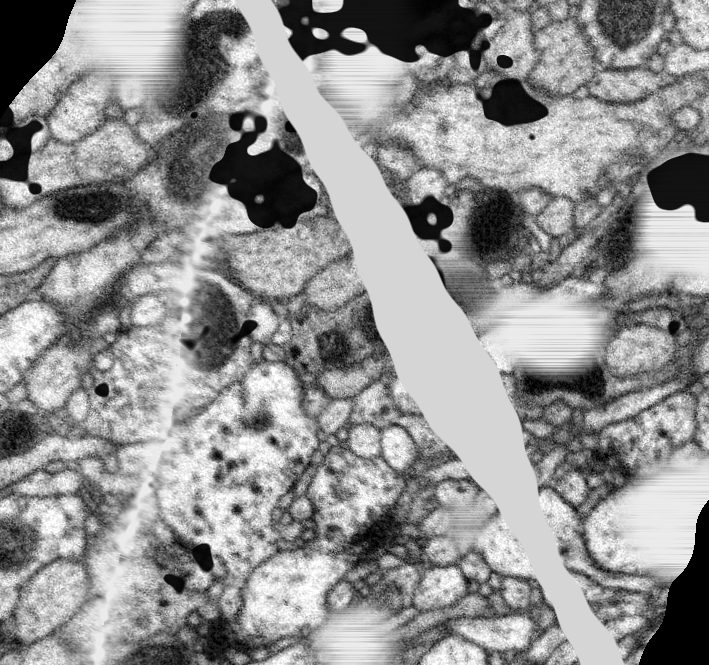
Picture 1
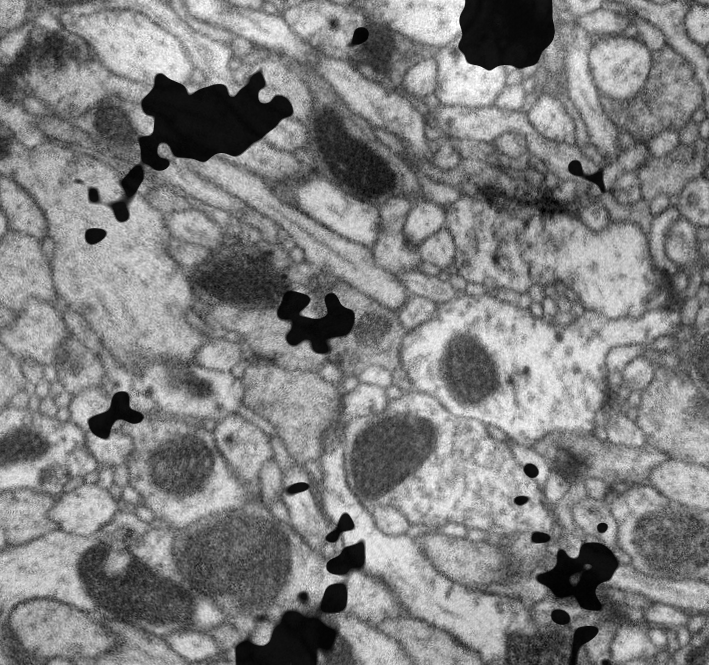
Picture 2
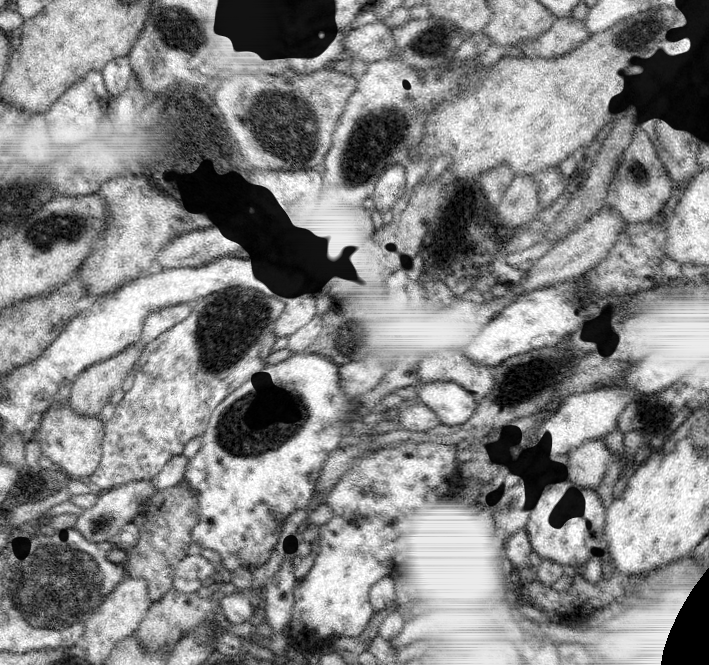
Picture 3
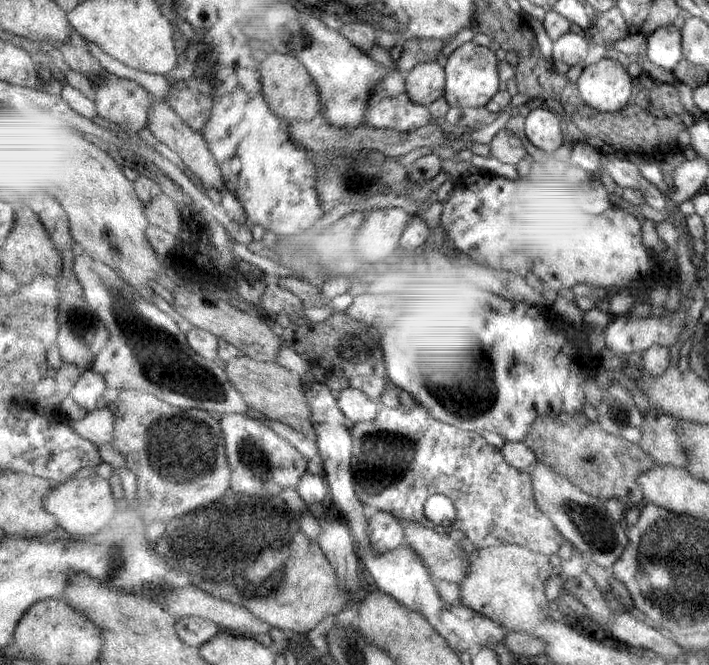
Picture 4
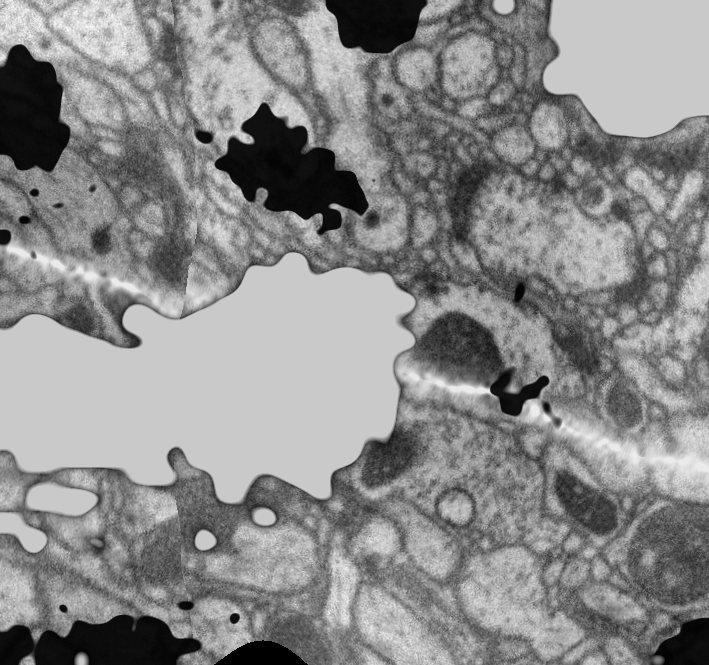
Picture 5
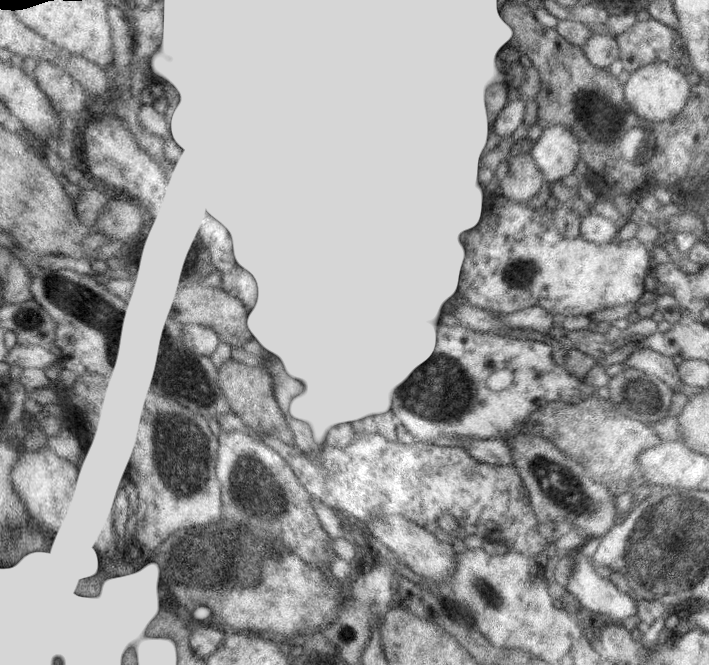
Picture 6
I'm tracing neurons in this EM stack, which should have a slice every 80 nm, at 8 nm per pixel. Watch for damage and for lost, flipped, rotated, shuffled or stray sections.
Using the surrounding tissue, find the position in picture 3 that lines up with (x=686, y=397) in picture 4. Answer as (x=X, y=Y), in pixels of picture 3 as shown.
(x=198, y=638)

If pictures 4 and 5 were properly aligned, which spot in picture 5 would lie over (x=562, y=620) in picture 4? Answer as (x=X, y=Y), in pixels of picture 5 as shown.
(x=559, y=606)

